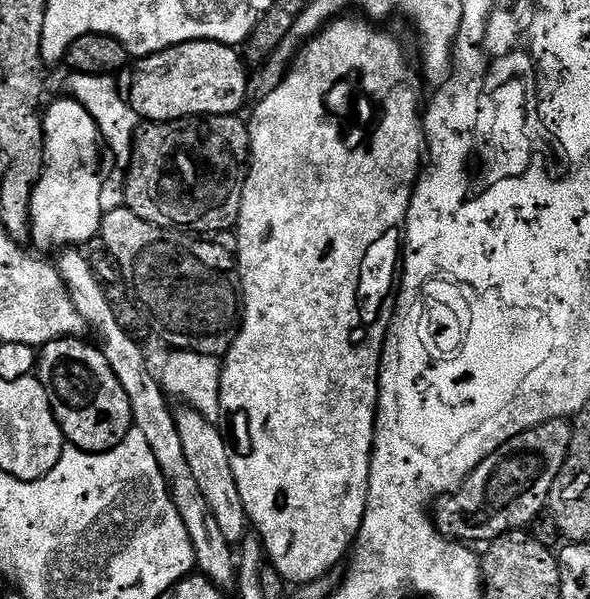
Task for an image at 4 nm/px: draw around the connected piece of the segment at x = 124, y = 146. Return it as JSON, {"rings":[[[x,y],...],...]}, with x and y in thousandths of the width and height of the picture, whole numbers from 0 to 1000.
{"rings":[[[119,122],[115,155],[161,200],[161,207],[171,222],[171,234],[176,244],[175,275],[169,282],[173,321],[180,332],[192,331],[207,322],[212,316],[212,294],[219,282],[219,269],[225,264],[225,245],[229,232],[236,224],[236,212],[241,209],[239,199],[229,187],[229,180],[219,177],[219,165],[198,145],[200,132],[181,124],[134,124]]]}

